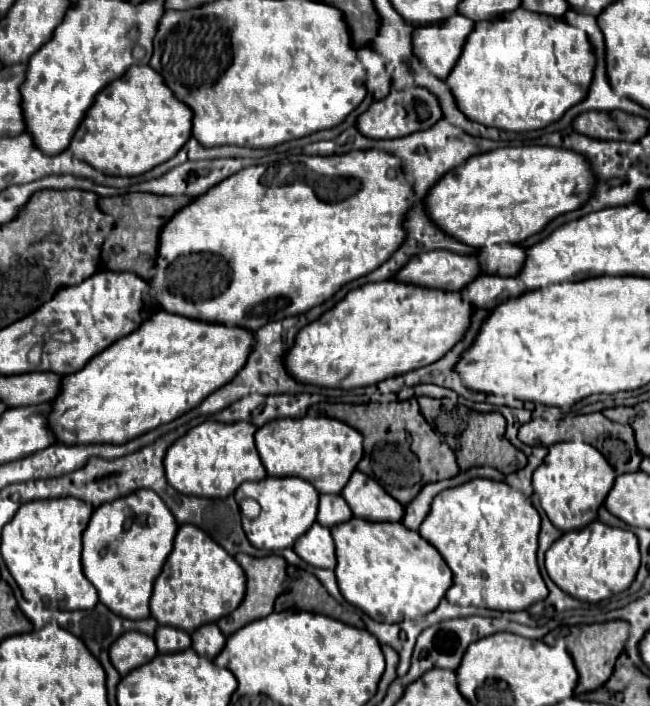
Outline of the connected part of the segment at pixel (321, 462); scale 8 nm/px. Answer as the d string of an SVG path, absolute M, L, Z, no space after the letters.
M280 418L258 428L256 448L268 476L300 476L312 482L320 494L340 494L362 458L362 434L334 418Z

